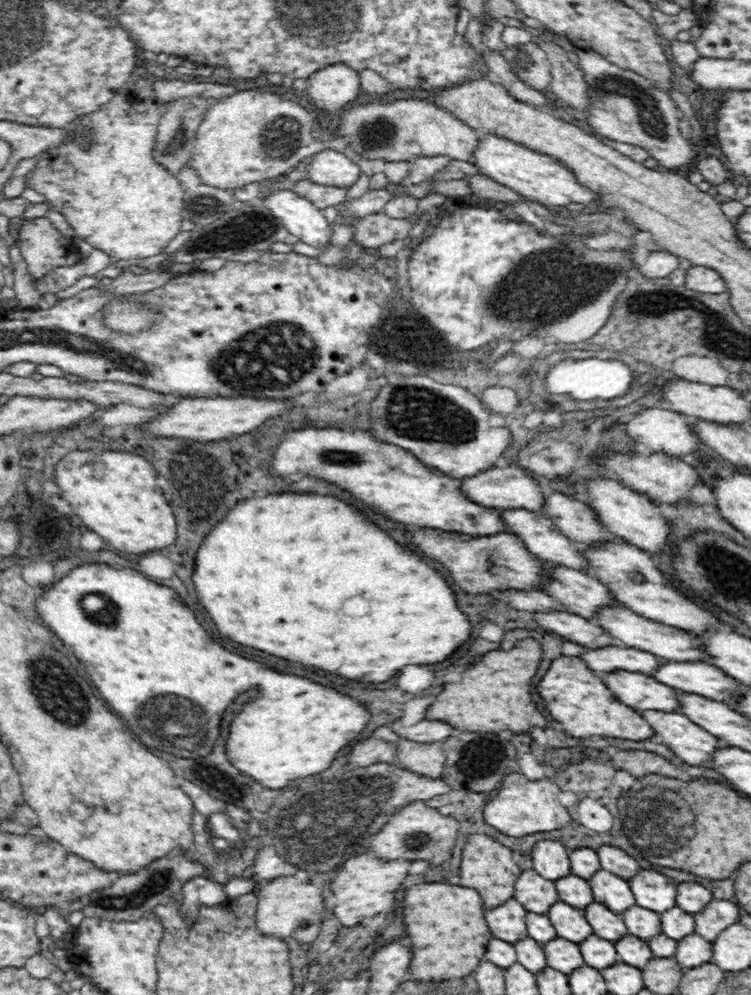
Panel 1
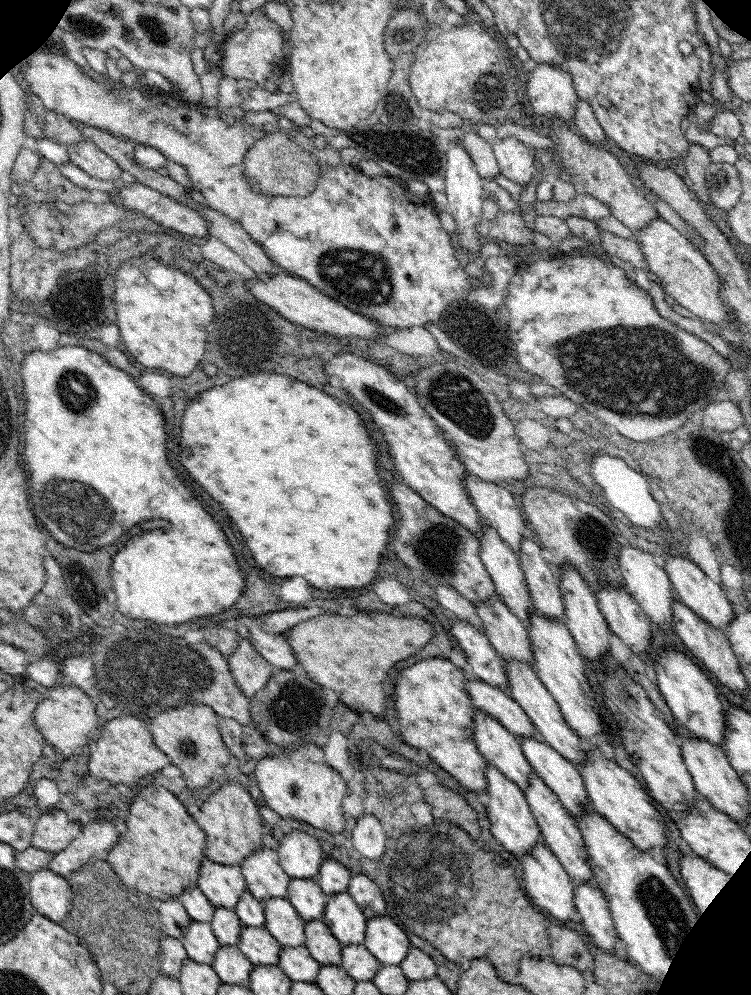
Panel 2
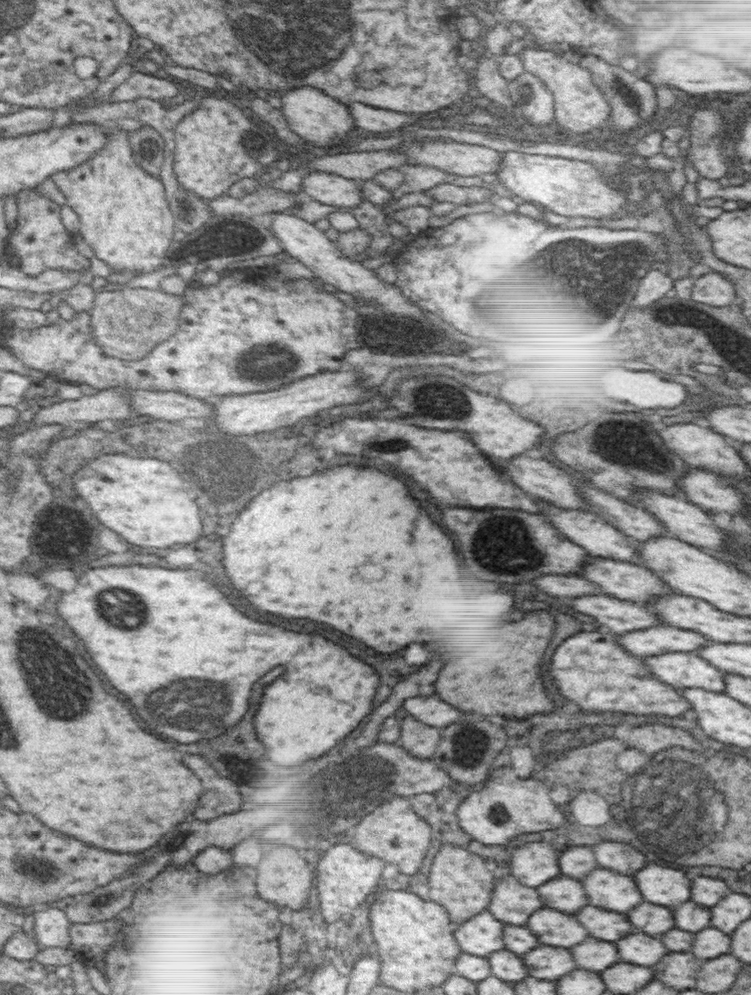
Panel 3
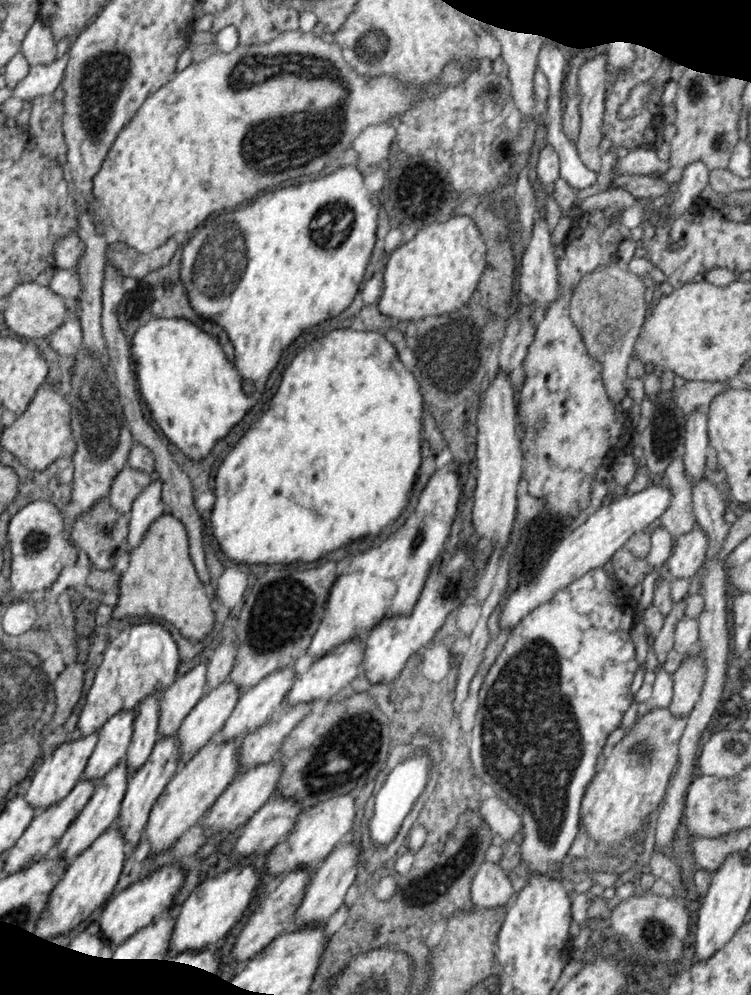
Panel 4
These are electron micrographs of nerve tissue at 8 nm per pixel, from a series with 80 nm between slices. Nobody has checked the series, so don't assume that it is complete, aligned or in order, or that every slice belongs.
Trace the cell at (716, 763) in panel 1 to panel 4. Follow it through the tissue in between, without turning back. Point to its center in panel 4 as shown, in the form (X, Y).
(2, 830)

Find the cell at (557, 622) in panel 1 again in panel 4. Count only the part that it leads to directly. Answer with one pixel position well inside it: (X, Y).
(183, 694)

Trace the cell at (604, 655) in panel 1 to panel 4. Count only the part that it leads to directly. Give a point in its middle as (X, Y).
(145, 729)

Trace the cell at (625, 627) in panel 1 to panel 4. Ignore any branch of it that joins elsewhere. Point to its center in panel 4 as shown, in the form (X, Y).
(143, 790)

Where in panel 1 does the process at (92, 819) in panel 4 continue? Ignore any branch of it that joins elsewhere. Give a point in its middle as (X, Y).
(700, 678)

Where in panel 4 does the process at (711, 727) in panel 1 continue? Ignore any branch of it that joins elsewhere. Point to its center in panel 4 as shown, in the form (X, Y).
(47, 828)

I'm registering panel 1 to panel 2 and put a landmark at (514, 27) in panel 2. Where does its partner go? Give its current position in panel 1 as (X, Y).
(269, 70)

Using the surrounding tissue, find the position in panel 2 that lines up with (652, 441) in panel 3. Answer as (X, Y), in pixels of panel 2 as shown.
(619, 558)

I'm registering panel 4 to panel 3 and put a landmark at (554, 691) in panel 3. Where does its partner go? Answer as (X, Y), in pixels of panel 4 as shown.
(130, 616)

